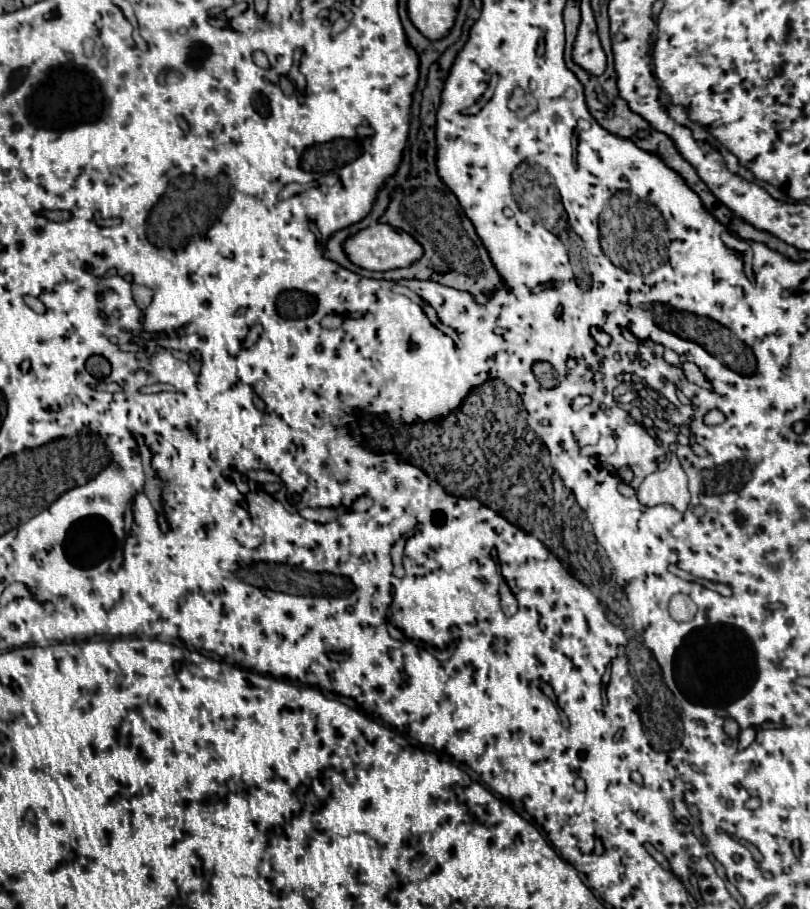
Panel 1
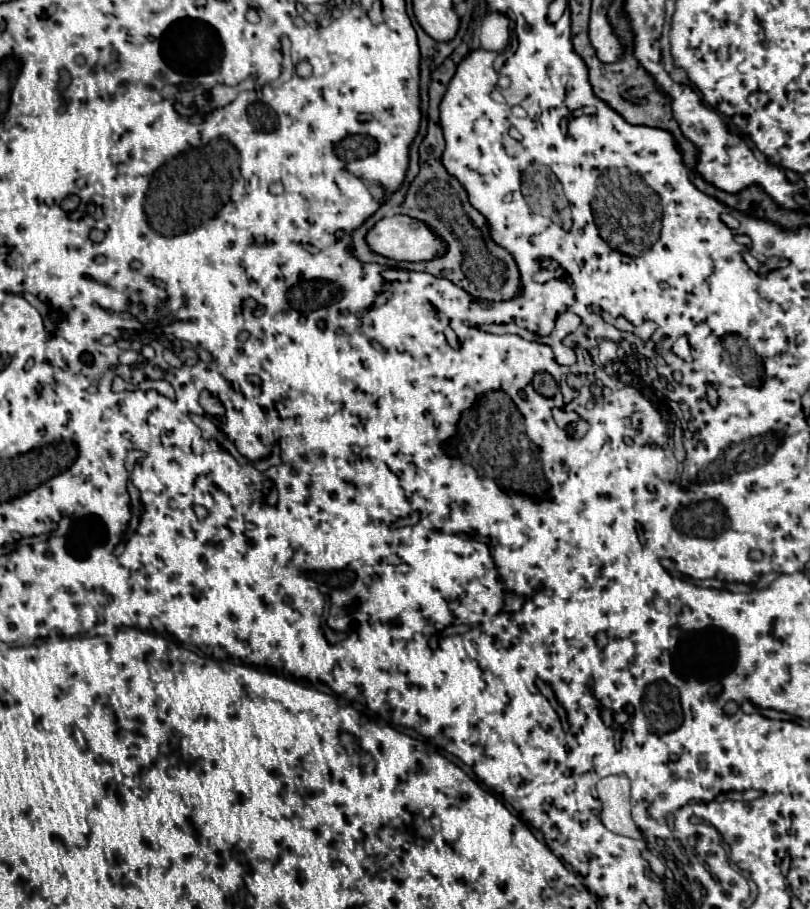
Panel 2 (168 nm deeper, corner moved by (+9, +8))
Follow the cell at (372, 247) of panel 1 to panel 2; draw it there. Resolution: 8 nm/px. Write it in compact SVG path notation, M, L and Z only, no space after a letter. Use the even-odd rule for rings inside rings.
M409 216L383 218L367 234L367 242L373 252L377 252L385 258L391 258L391 260L425 262L425 260L433 260L433 258L445 254L445 240L441 240L441 236L437 236L427 224L421 224L421 220L413 220Z

